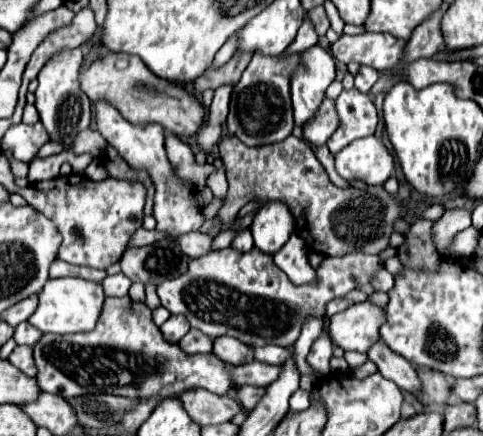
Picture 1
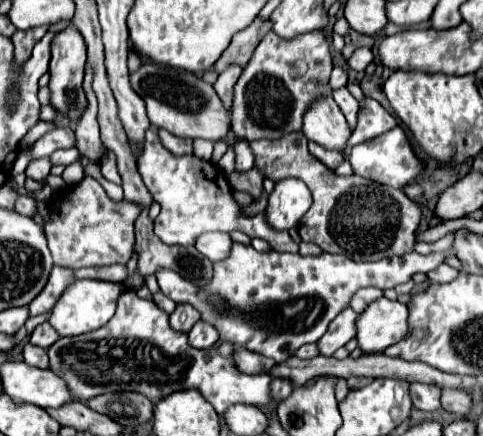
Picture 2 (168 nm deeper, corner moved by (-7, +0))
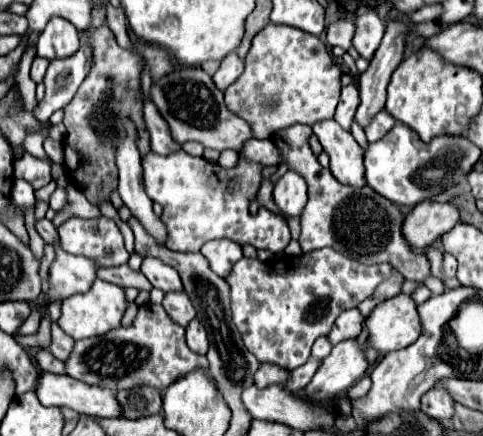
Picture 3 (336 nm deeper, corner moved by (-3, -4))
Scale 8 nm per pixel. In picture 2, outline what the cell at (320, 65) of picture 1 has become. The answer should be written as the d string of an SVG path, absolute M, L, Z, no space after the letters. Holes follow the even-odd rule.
M332 96L316 98L310 104L310 108L304 114L302 132L308 140L340 152L346 150L346 140L352 134L352 130L344 120L344 114L340 112Z

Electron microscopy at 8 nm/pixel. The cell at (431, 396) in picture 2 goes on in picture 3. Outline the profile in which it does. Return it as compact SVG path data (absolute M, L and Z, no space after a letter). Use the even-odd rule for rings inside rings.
M436 386L422 398L422 412L438 420L450 420L454 412L454 404L456 402L452 402L452 396L448 396L448 390Z

